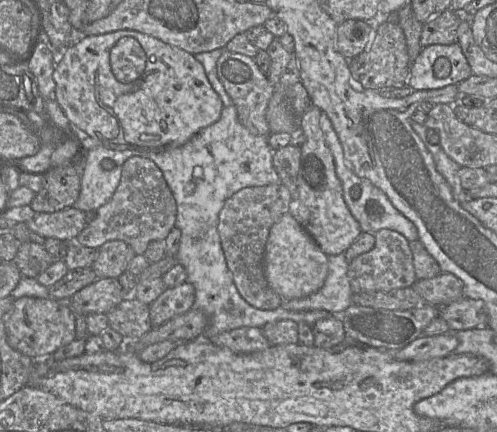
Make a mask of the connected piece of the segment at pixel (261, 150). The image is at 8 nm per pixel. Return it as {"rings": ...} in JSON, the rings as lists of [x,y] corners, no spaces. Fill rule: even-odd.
{"rings":[[[224,47],[194,55],[224,105],[218,121],[202,129],[184,145],[169,150],[113,150],[101,144],[88,144],[85,162],[79,165],[81,191],[74,204],[75,208],[88,215],[94,214],[112,198],[120,183],[122,166],[133,156],[148,158],[157,165],[177,205],[175,226],[181,231],[181,242],[176,259],[184,267],[187,281],[195,288],[192,308],[202,311],[209,320],[207,329],[199,338],[201,340],[242,327],[262,329],[281,320],[309,320],[311,323],[317,318],[339,316],[353,303],[353,292],[347,277],[349,261],[344,253],[328,256],[328,275],[319,291],[305,298],[283,301],[281,307],[275,310],[257,309],[238,292],[221,246],[217,229],[219,213],[225,201],[243,188],[282,182],[273,166],[274,151],[268,144],[268,137],[251,134],[239,122],[236,107],[217,76],[217,60],[225,50]],[[104,159],[113,160],[115,167],[110,171],[104,170]]]}

